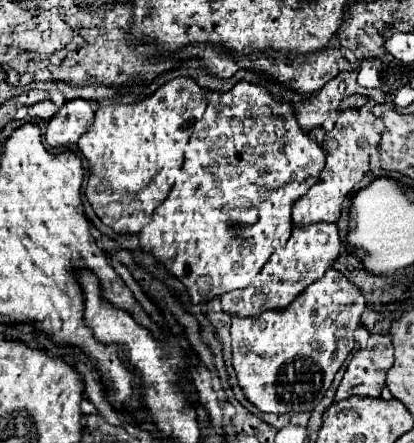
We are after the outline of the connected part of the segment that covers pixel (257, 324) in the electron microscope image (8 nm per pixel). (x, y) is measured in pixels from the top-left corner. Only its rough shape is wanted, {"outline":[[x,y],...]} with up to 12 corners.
{"outline":[[328,269],[286,309],[232,319],[264,413],[312,411],[354,349],[364,293]]}

